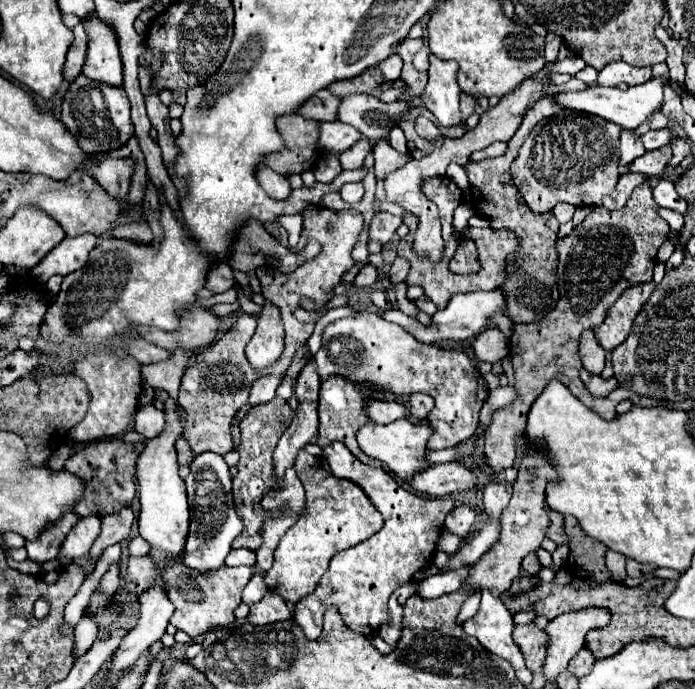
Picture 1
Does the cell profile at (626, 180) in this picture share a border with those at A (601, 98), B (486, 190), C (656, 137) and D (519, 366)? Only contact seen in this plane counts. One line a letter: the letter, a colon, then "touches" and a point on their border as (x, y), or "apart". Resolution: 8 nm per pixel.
A: apart
B: apart
C: apart
D: touches (626, 200)

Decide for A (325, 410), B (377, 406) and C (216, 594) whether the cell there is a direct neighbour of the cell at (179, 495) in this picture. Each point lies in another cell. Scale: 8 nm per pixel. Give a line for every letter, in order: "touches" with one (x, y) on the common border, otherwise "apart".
A: apart
B: apart
C: touches (168, 562)

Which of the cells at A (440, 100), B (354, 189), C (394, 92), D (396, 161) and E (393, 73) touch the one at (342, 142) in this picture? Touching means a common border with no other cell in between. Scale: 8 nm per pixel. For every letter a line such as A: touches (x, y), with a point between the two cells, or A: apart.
A: apart
B: apart
C: apart
D: apart
E: apart

